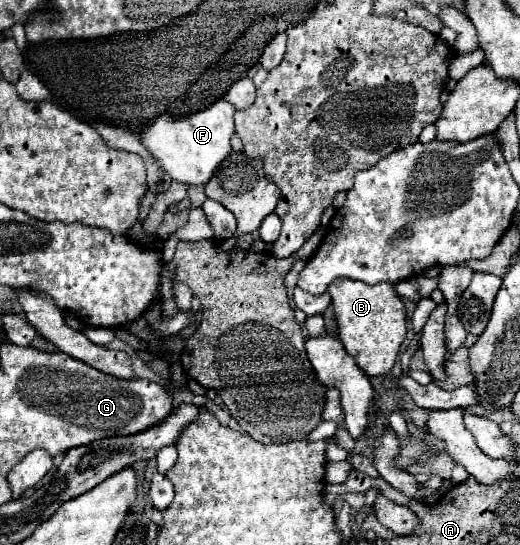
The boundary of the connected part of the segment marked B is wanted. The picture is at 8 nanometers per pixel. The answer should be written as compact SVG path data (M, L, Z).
M339 278L327 290L335 308L335 320L339 338L345 350L357 360L367 376L385 376L391 372L399 346L407 334L407 314L403 300L393 292L393 284L383 282L377 286L365 286L363 282Z

